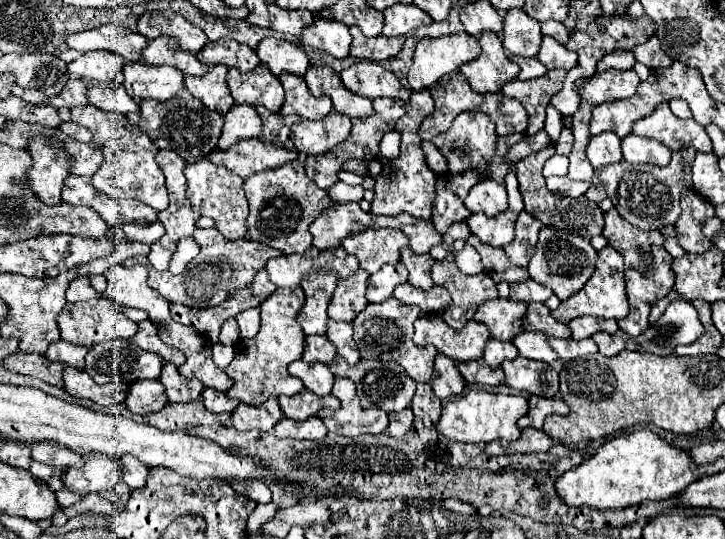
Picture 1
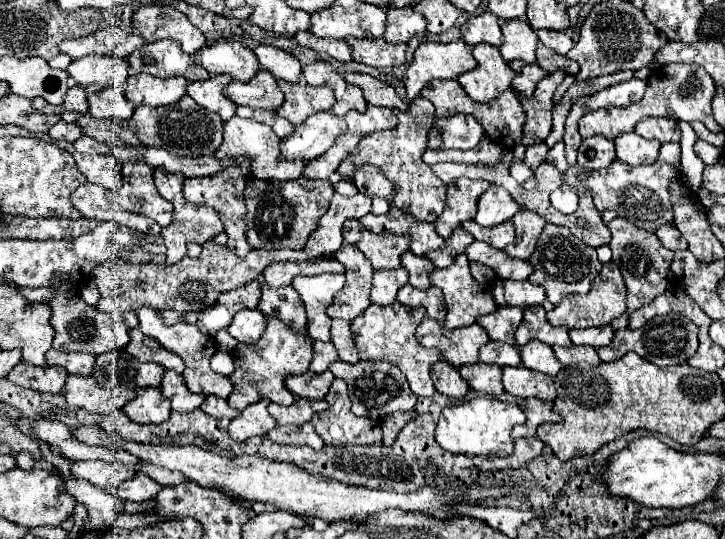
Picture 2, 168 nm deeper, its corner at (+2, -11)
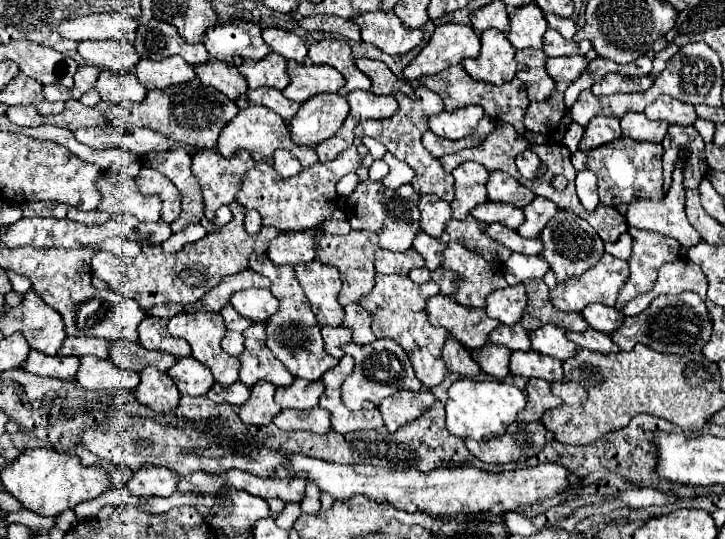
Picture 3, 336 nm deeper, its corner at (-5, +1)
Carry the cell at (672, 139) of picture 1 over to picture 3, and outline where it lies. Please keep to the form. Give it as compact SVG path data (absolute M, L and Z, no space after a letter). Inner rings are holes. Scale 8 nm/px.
M660 96L652 104L646 106L644 114L650 120L668 120L668 124L680 124L690 126L696 120L696 110L692 104L680 102L670 96Z

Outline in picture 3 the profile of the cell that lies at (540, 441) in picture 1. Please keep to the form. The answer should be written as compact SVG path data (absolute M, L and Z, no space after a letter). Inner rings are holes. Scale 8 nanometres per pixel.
M512 422L500 438L492 440L464 440L470 454L480 462L488 464L508 464L522 462L538 454L546 444L546 428L542 422Z

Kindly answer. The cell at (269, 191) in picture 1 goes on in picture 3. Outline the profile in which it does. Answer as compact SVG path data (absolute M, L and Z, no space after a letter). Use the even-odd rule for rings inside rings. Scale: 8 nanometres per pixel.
M352 144L338 158L330 162L316 162L310 168L304 168L300 174L292 178L280 178L278 172L270 164L256 162L242 180L242 188L236 194L236 202L244 208L256 210L262 216L262 226L272 226L280 232L314 228L328 220L336 208L336 184L342 176L356 172L362 166L362 156Z

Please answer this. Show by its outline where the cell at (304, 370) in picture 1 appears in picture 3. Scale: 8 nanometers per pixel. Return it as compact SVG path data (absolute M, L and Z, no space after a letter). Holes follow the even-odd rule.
M252 254L248 264L254 272L270 278L270 282L272 282L270 290L274 292L276 300L280 302L278 312L274 316L270 316L266 322L266 330L268 330L266 346L288 368L288 372L292 376L304 378L304 380L320 380L328 368L338 364L338 360L324 352L324 342L320 336L320 324L316 322L316 318L310 310L308 298L304 296L298 280L294 276L294 268L288 264L284 264L284 266L272 264L266 254Z

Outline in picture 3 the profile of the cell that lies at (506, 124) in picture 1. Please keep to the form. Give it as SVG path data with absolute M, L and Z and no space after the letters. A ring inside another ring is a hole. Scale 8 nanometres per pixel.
M456 64L456 66L450 66L450 68L446 68L446 70L434 74L434 76L422 76L422 78L420 78L420 84L426 86L428 90L436 92L436 94L444 100L444 110L448 110L448 112L452 112L452 110L456 110L456 108L464 108L464 106L468 106L468 104L478 104L478 106L482 106L484 112L486 112L490 118L494 118L496 122L508 122L508 124L512 124L522 136L524 136L524 132L526 132L526 128L524 128L524 124L522 124L522 118L524 118L524 112L526 112L526 108L528 108L530 102L528 102L528 98L526 98L524 84L522 84L522 80L518 80L518 78L514 78L512 82L506 82L506 84L502 84L502 86L492 86L492 84L488 84L488 82L484 84L484 82L472 80L472 78L466 74L466 70L462 68L462 64Z

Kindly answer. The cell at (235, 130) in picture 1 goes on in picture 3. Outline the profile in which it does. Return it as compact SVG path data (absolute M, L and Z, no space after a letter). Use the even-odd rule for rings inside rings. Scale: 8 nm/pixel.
M248 106L246 110L240 110L238 116L234 120L230 120L228 126L220 132L220 136L218 136L218 152L222 156L232 156L238 148L248 150L256 162L272 162L272 154L278 148L290 150L302 162L304 168L318 162L318 156L316 156L314 148L294 144L290 140L290 134L288 134L288 128L286 128L284 120L280 116L276 116L276 112L272 112L272 110L264 108L264 106Z

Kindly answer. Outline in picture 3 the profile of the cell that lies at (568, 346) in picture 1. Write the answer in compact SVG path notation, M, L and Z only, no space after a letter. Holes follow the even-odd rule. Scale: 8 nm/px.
M588 328L586 332L568 332L568 338L572 342L576 342L580 348L588 348L588 350L596 350L602 354L610 354L610 352L618 352L616 344L610 340L608 334L598 332L594 328Z

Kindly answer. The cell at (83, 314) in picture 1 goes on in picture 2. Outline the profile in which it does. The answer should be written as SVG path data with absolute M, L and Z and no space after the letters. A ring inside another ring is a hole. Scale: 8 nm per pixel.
M57 282L57 298L49 300L49 306L53 310L51 314L51 326L55 328L55 350L65 352L89 352L89 354L103 354L103 352L115 352L125 350L129 342L129 328L125 326L121 314L107 314L99 312L95 306L89 306L83 302L78 294L78 286L68 282ZM73 287L73 291L69 288Z

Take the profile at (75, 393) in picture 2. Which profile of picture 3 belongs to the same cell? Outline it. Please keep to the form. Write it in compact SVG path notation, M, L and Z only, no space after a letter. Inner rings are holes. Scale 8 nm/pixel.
M82 356L76 380L82 388L88 390L114 390L114 388L128 388L134 390L140 382L138 372L122 370L112 360L100 360L96 356Z

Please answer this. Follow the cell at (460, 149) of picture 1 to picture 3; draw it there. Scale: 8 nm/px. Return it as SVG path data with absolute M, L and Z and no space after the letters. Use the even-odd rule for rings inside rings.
M468 106L458 108L456 112L440 112L430 120L430 130L448 140L460 140L474 132L478 120L484 116L484 108L480 106Z

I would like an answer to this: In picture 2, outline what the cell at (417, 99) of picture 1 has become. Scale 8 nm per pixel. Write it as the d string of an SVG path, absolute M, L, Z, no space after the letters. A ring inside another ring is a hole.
M419 96L409 104L407 112L393 109L393 113L398 119L397 126L393 130L365 136L365 140L361 140L361 144L357 144L357 148L339 164L339 174L347 178L353 176L363 164L372 164L397 186L397 194L393 196L393 200L389 200L389 206L399 208L403 214L411 214L415 220L435 222L435 216L441 214L441 210L445 208L445 194L447 194L447 186L423 162L423 152L427 148L427 132L433 124L435 108L429 100Z

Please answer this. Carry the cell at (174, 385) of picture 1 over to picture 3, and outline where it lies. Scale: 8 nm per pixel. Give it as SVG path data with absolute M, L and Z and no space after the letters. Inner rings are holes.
M180 358L178 364L168 370L168 376L174 380L180 394L184 396L202 396L214 384L210 368L206 368L194 358Z

